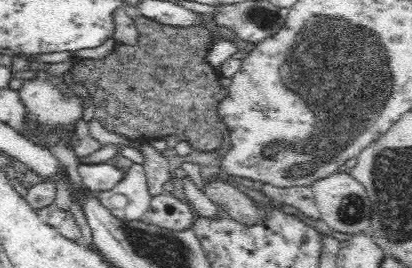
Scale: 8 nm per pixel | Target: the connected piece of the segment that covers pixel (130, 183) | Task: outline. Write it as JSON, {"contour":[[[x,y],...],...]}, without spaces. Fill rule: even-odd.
{"contour":[[[135,163],[113,188],[95,190],[95,199],[118,220],[132,221],[143,218],[149,206],[150,190],[143,169]]]}

